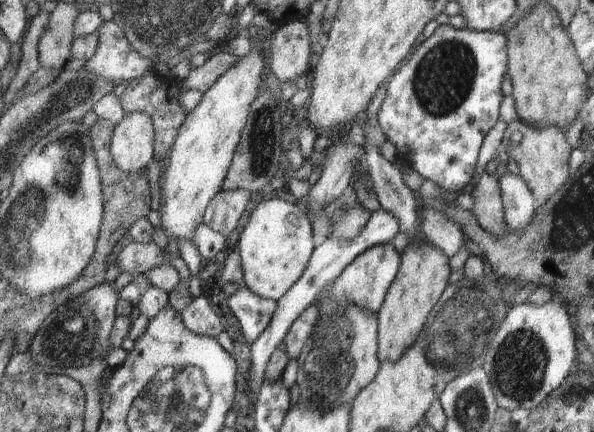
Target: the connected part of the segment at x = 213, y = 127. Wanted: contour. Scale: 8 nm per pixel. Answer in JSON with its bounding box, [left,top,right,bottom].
[153,45,264,241]

